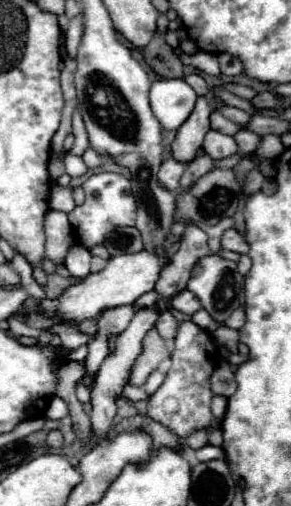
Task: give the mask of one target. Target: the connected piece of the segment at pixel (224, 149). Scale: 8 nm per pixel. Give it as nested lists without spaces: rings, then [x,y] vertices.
[[[209,130],[209,132],[207,132],[205,142],[203,142],[203,150],[205,150],[213,160],[221,160],[221,158],[227,158],[227,156],[239,152],[237,142],[235,142],[233,136],[225,136],[225,134],[215,132],[215,130]]]

